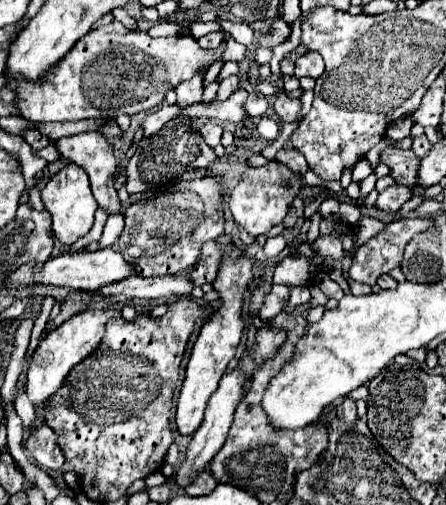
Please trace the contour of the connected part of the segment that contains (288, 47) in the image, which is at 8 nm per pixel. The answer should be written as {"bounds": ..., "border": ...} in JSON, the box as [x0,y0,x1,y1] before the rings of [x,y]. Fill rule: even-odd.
{"bounds":[270,19,302,77],"border":[[[298,19],[298,21],[294,21],[294,25],[292,25],[292,33],[290,33],[290,37],[282,43],[282,45],[278,45],[278,47],[274,47],[274,57],[272,57],[272,61],[270,61],[270,68],[273,74],[279,75],[282,77],[282,73],[280,71],[280,61],[284,59],[284,57],[288,57],[290,53],[294,53],[294,49],[298,49],[298,45],[300,45],[300,41],[302,41],[302,19]]]}

